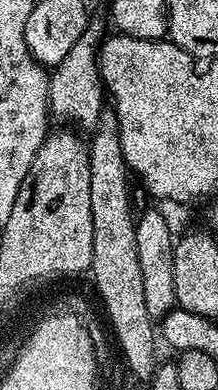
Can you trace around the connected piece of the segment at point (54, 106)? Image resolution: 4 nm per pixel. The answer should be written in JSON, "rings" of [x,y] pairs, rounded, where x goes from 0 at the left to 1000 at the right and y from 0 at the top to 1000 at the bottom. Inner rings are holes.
{"rings":[[[417,46],[394,62],[385,85],[367,85],[367,105],[349,105],[349,115],[330,115],[326,131],[294,146],[294,156],[275,156],[275,167],[257,167],[225,185],[225,292],[243,303],[252,295],[257,303],[289,305],[303,313],[289,318],[335,321],[394,341],[427,338],[431,323],[450,318],[459,290],[477,282],[468,192],[450,185],[450,126],[468,118],[472,97],[491,87],[495,59],[482,46],[468,49]]]}

